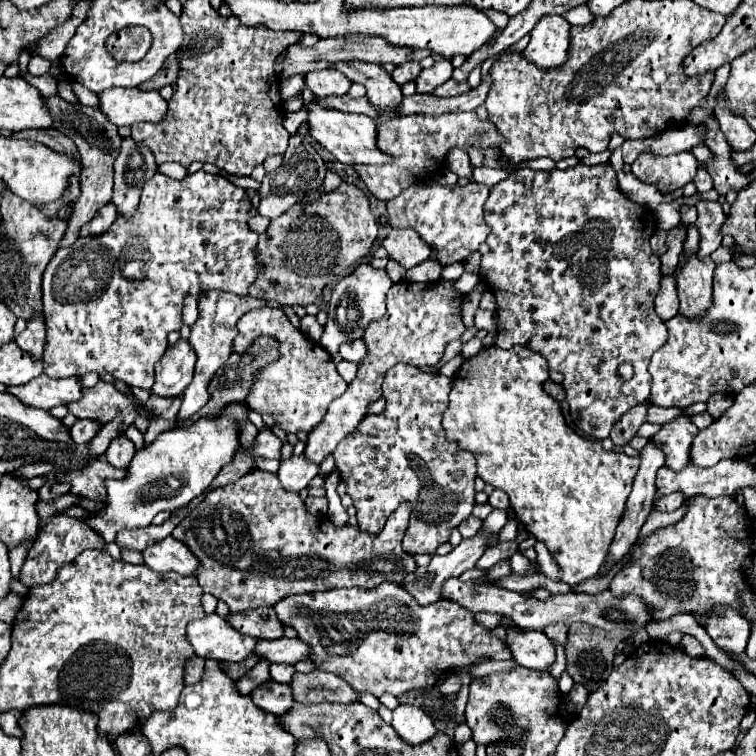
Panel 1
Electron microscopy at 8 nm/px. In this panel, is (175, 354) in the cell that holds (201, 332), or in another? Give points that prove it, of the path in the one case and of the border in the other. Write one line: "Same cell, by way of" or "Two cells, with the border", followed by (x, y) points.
Two cells, with the border (181, 396), (186, 387), (192, 382), (197, 361), (196, 352), (188, 341)

